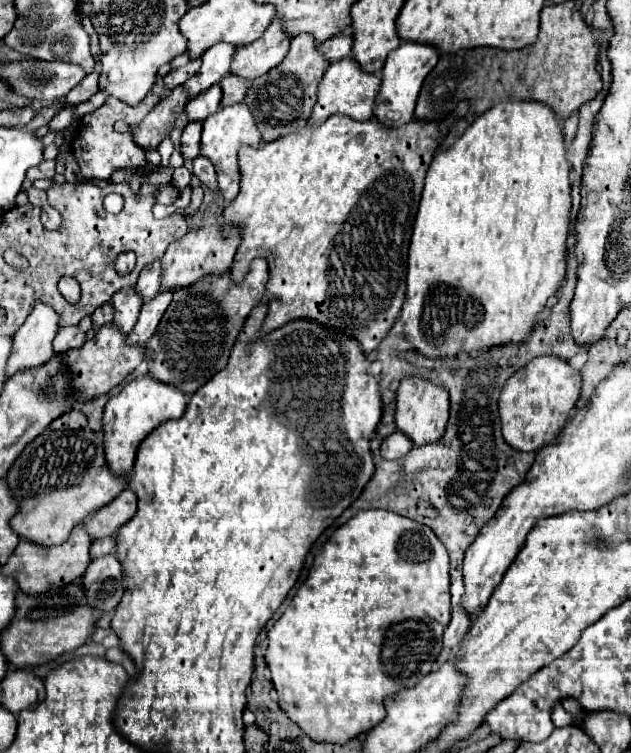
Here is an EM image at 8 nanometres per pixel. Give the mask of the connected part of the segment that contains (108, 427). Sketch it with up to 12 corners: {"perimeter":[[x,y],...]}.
{"perimeter":[[137,375],[103,413],[105,461],[129,475],[139,443],[187,395]]}

